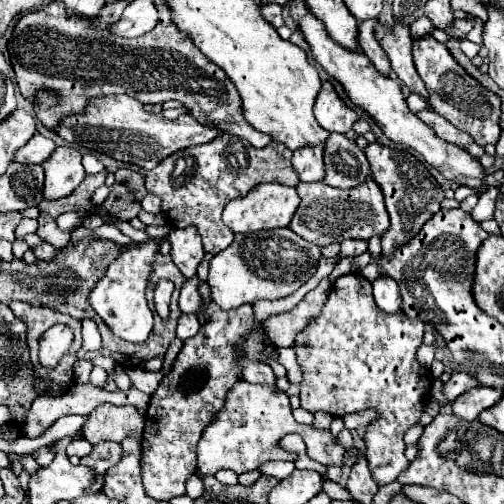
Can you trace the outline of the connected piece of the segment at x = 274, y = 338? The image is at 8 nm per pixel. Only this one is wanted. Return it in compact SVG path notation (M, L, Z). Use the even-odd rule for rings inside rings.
M324 277L316 289L312 289L292 311L272 315L266 321L262 321L262 331L276 347L290 347L294 343L294 335L300 331L300 327L306 327L306 321L318 315L318 309L326 303L328 291L332 287L332 281Z

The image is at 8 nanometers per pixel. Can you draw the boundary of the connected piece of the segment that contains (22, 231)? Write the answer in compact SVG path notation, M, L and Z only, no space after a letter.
M23 218L15 230L16 239L23 239L25 234L35 233L38 228L36 219Z

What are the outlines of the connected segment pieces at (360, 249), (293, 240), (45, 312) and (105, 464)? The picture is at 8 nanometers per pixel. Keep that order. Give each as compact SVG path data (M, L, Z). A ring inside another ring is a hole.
M346 239L340 243L340 255L342 257L356 257L356 255L362 255L366 249L368 249L368 241L362 241L362 239Z
M270 229L234 235L234 241L210 259L210 297L220 309L236 309L258 299L282 299L298 291L316 271L320 247L304 241L294 231Z
M22 301L10 303L10 309L14 311L16 317L20 317L20 319L28 325L28 343L30 343L30 345L38 345L42 333L44 333L46 329L50 329L52 325L64 323L64 325L72 327L72 331L74 331L74 341L72 341L72 347L70 347L68 351L76 353L76 351L82 347L82 337L80 337L82 323L80 323L78 319L72 319L70 315L58 313L58 311L48 309L48 307L36 307L36 305L22 303ZM32 333L34 333L34 337L32 337Z
M100 441L98 445L94 445L90 455L80 459L80 463L90 465L90 469L94 469L94 473L104 475L108 471L108 467L112 467L112 465L116 465L120 461L120 455L122 455L120 443Z

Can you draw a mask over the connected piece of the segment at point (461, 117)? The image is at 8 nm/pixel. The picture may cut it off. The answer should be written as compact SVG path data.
M424 35L422 39L414 41L414 65L420 79L426 83L430 93L430 107L446 117L456 129L468 133L474 143L480 147L488 143L496 143L502 129L500 129L500 97L486 91L476 79L472 79L450 55L446 45L438 43L432 35Z

